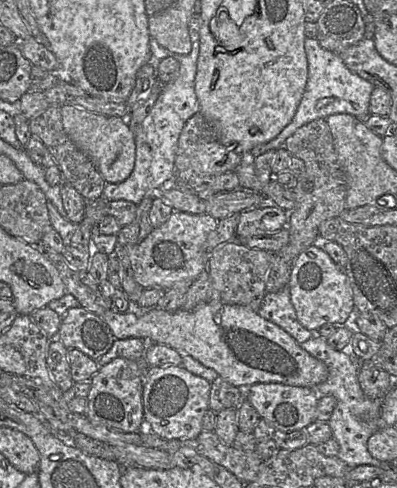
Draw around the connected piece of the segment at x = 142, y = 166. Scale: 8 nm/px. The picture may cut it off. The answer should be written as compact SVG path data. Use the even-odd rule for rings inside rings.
M192 33L192 50L187 55L173 53L150 38L150 50L153 61L167 57L175 58L179 64L176 79L163 84L159 97L148 116L142 121L142 130L134 135L136 146L135 166L131 175L121 183L107 183L102 198L106 201L126 200L138 205L146 196L160 196L162 191L177 187L175 159L181 132L189 118L200 111L195 93L195 77L200 53L200 37Z

